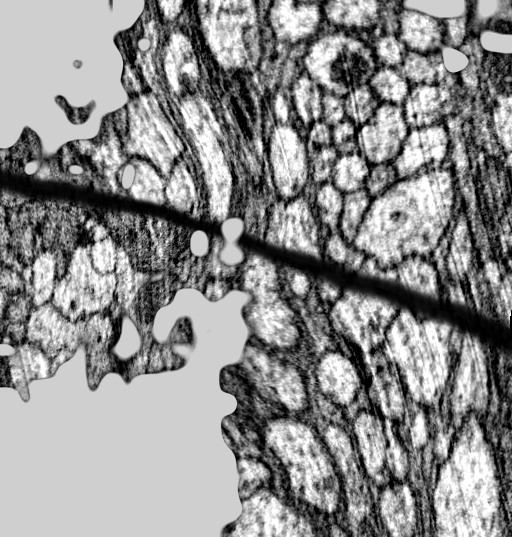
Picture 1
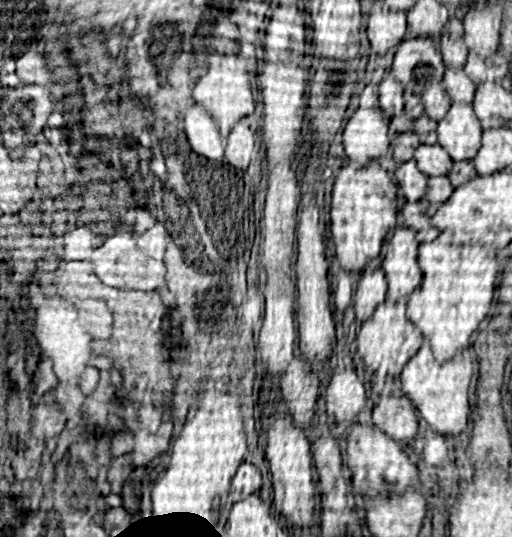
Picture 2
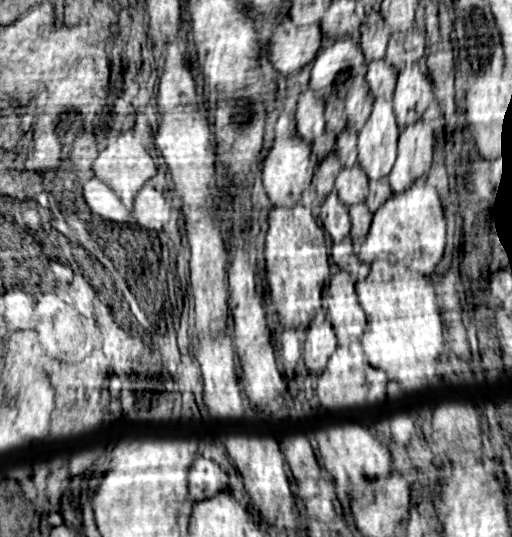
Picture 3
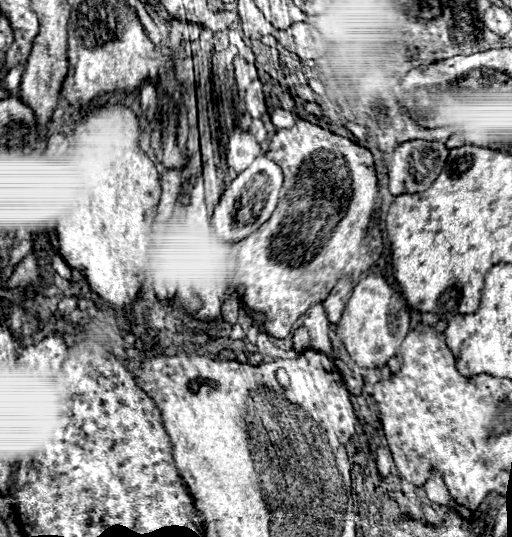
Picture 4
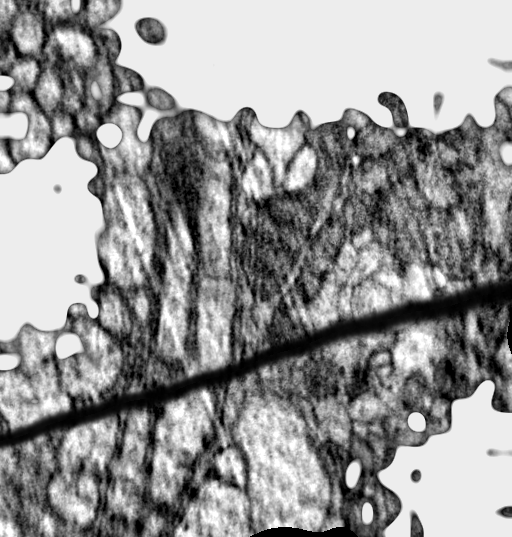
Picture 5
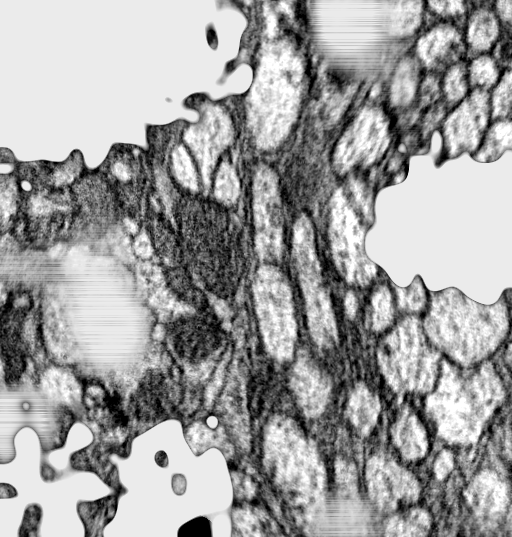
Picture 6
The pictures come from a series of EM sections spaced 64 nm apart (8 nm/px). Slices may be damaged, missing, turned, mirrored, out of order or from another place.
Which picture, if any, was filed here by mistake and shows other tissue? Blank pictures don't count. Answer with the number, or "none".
4

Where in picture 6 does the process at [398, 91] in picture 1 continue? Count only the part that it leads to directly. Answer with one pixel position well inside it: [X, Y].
[483, 71]

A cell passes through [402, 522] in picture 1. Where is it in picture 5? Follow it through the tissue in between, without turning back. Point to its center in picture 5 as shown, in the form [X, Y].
[75, 497]

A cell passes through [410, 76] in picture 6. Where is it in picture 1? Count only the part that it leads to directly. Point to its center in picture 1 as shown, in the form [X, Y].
[305, 97]

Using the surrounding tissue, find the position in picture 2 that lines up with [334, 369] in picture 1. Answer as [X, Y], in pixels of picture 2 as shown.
[345, 392]

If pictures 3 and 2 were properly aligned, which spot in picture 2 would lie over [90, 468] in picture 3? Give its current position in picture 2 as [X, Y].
[153, 461]

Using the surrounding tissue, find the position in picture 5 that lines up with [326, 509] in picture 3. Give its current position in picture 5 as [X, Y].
[119, 495]

